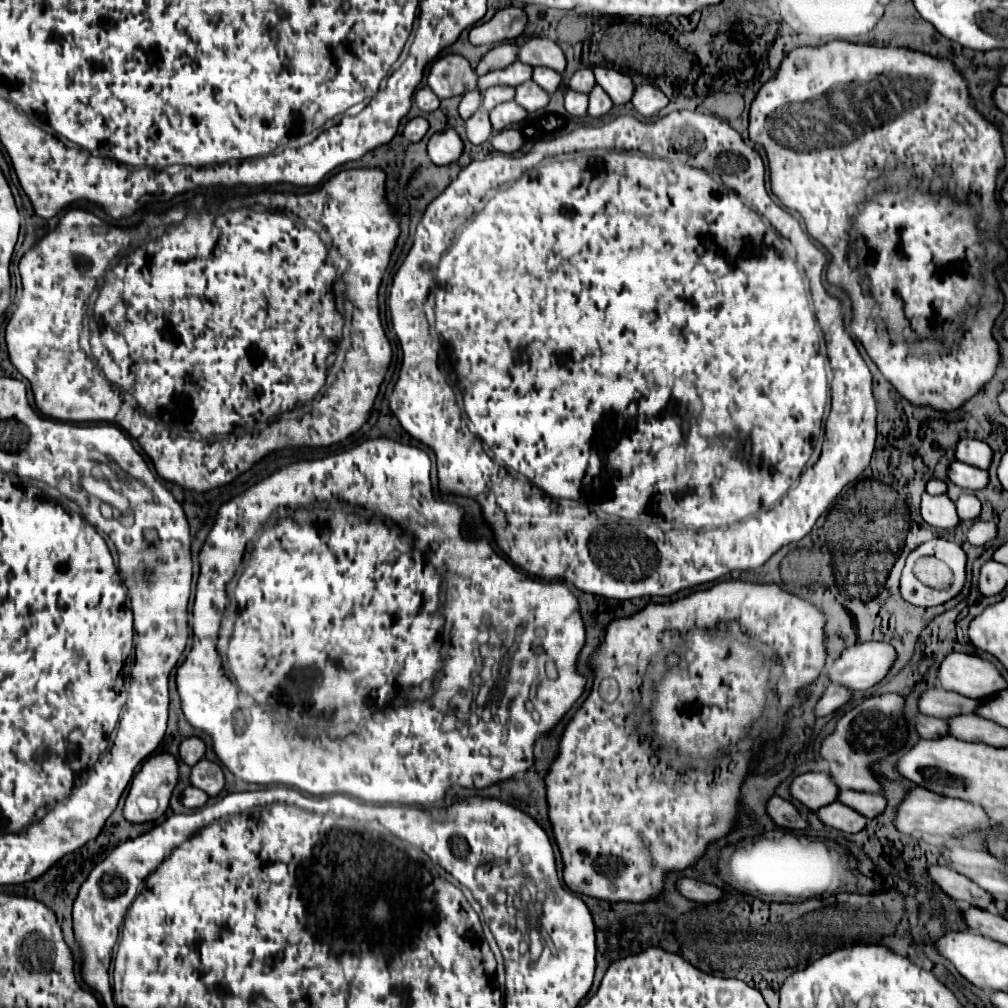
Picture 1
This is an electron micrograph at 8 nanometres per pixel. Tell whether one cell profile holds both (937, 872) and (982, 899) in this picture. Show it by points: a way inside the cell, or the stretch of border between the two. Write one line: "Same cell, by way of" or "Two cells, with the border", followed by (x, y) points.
Same cell, by way of (972, 900)

